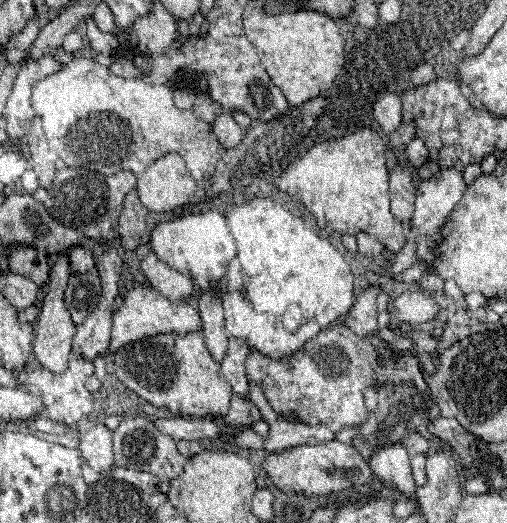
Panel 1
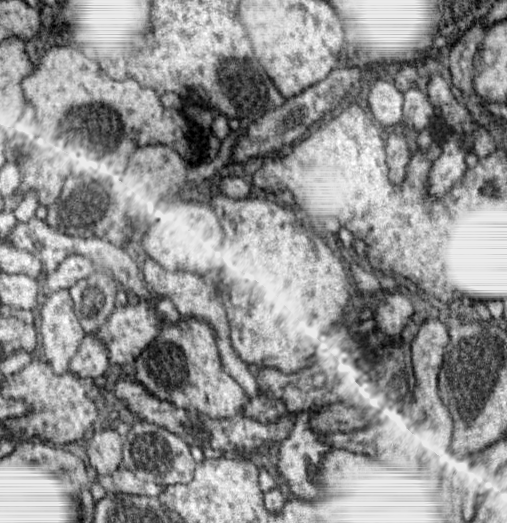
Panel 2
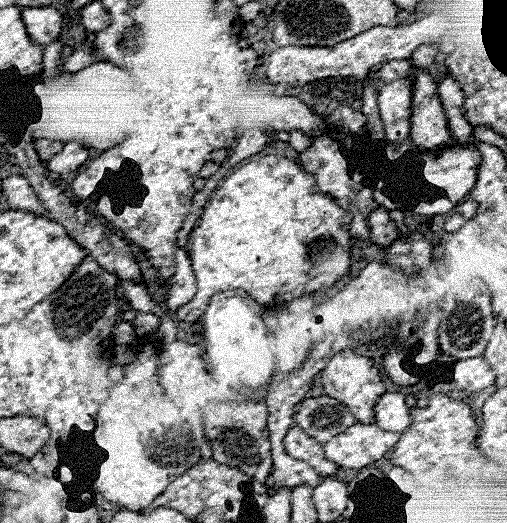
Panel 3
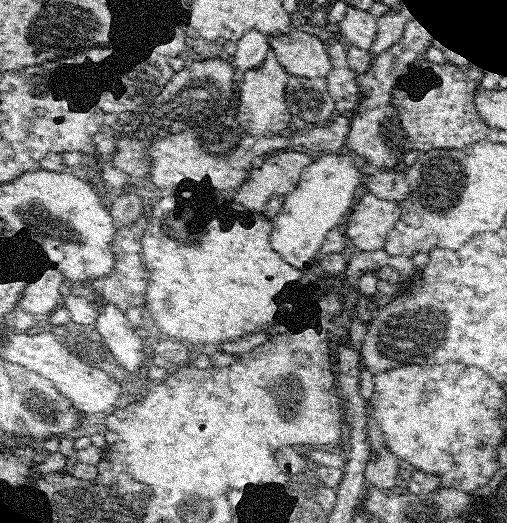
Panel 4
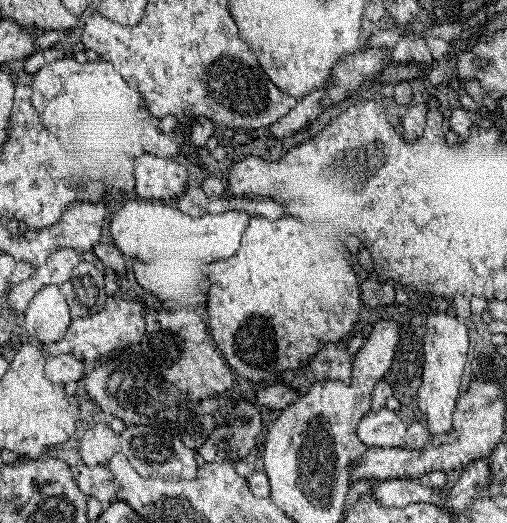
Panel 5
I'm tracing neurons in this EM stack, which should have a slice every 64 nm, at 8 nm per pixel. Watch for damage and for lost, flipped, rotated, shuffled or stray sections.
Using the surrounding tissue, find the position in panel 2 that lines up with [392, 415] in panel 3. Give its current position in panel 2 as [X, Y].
[81, 366]

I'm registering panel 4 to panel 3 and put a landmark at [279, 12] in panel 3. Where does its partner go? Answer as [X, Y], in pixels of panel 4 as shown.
[67, 435]

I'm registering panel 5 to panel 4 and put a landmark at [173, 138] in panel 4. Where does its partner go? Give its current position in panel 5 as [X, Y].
[183, 391]

